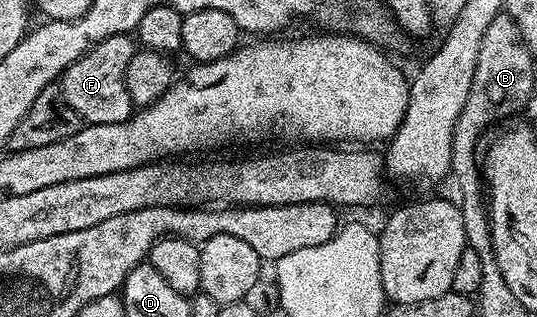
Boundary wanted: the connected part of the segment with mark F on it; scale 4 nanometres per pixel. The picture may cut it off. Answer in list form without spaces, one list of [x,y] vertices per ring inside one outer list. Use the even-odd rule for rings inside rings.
[[[133,35],[113,36],[94,45],[91,52],[72,62],[62,73],[60,87],[64,98],[86,124],[119,124],[130,119],[132,105],[124,74],[128,74],[128,62],[132,62],[135,51]]]

